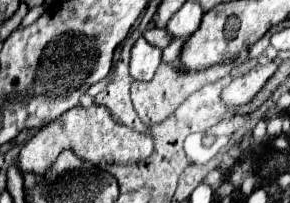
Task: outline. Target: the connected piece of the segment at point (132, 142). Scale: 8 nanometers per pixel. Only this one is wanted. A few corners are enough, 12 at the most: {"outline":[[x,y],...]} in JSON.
{"outline":[[101,105],[73,107],[19,153],[43,177],[61,151],[93,165],[131,165],[153,139]]}

